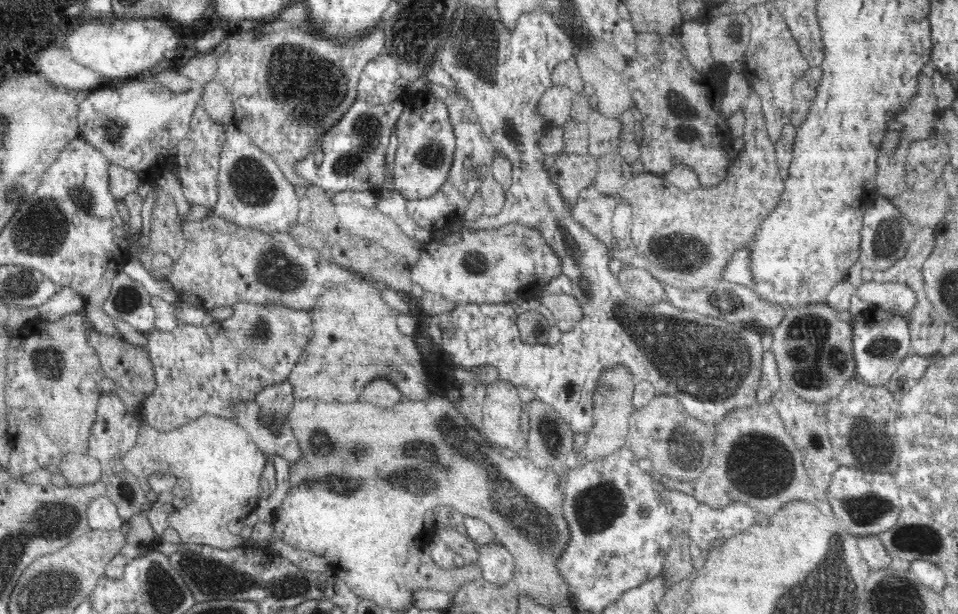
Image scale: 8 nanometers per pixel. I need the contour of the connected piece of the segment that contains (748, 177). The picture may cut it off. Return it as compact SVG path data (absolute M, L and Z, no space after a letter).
M751 87L749 90L750 96L742 108L745 114L742 134L745 147L732 158L726 176L720 184L708 189L692 189L683 192L674 184L671 187L662 187L663 176L646 173L644 170L638 178L629 178L627 183L618 190L617 200L626 201L632 207L631 237L636 245L637 254L640 254L642 258L642 262L638 264L652 273L664 286L672 284L678 287L702 288L707 287L707 284L723 281L721 272L735 250L749 248L755 228L765 219L765 216L768 216L769 212L772 212L772 209L780 204L784 181L779 173L775 145L770 141L772 137L767 131L760 95Z

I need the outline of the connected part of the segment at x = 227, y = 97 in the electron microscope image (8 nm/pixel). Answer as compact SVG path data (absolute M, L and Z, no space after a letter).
M212 80L204 83L204 88L206 90L204 90L200 104L204 104L204 109L210 118L226 126L234 124L234 100L227 87Z

